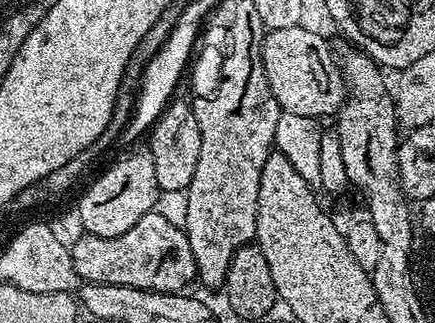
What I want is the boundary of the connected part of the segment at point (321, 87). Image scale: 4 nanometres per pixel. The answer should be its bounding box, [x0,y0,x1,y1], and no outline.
[261,24,346,119]

